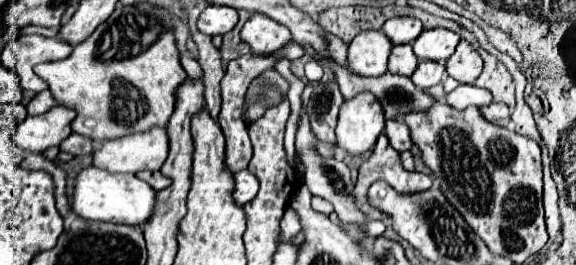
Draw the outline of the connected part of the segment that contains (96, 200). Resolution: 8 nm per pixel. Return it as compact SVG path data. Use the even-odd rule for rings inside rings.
M87 167L77 177L73 211L83 219L143 227L143 223L147 223L147 219L151 217L153 207L155 207L155 191L135 175L107 173L97 167Z

